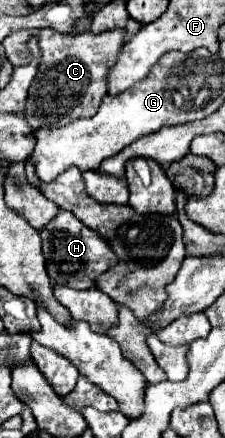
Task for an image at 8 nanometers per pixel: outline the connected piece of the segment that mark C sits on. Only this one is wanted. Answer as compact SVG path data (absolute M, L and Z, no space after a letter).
M40 29L38 41L42 57L36 79L28 89L28 101L24 109L28 125L34 131L44 127L54 129L64 127L80 117L94 117L100 101L108 93L106 75L126 43L124 29L104 31L100 35L92 35L90 31L82 35L64 35L52 29Z

